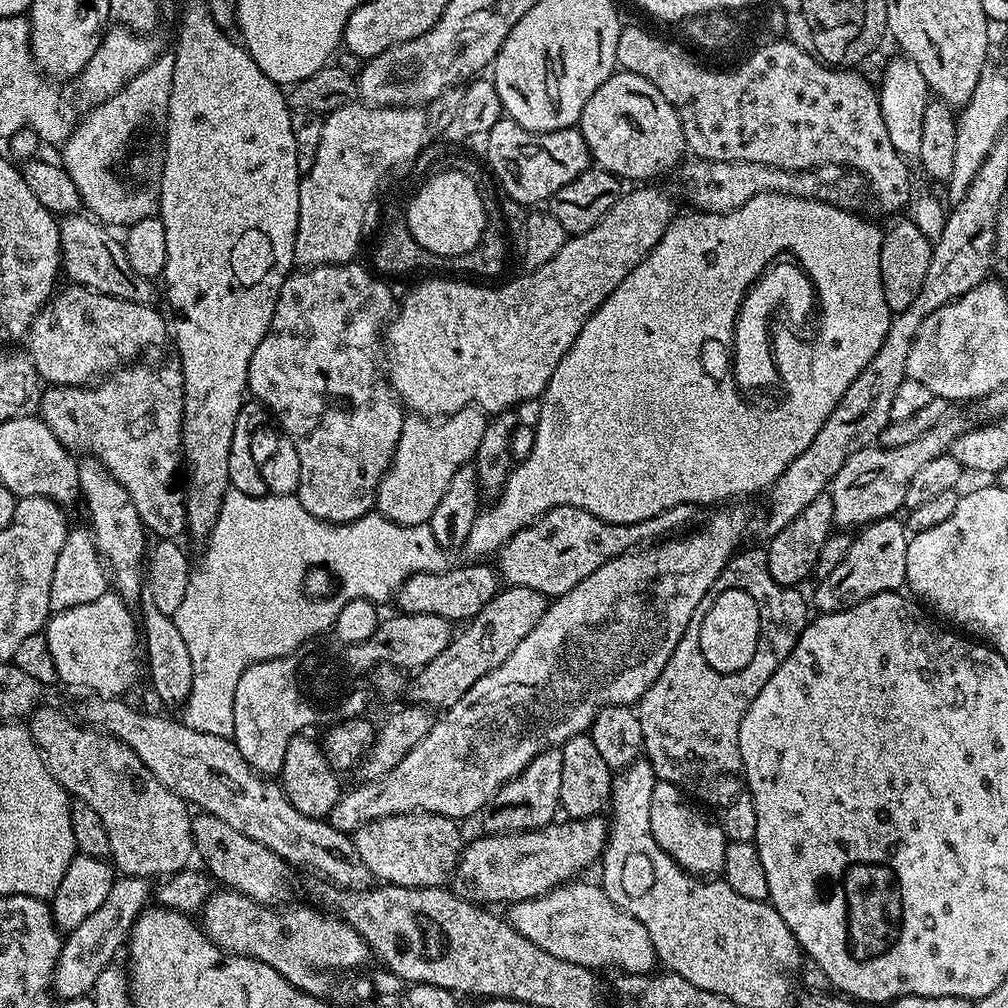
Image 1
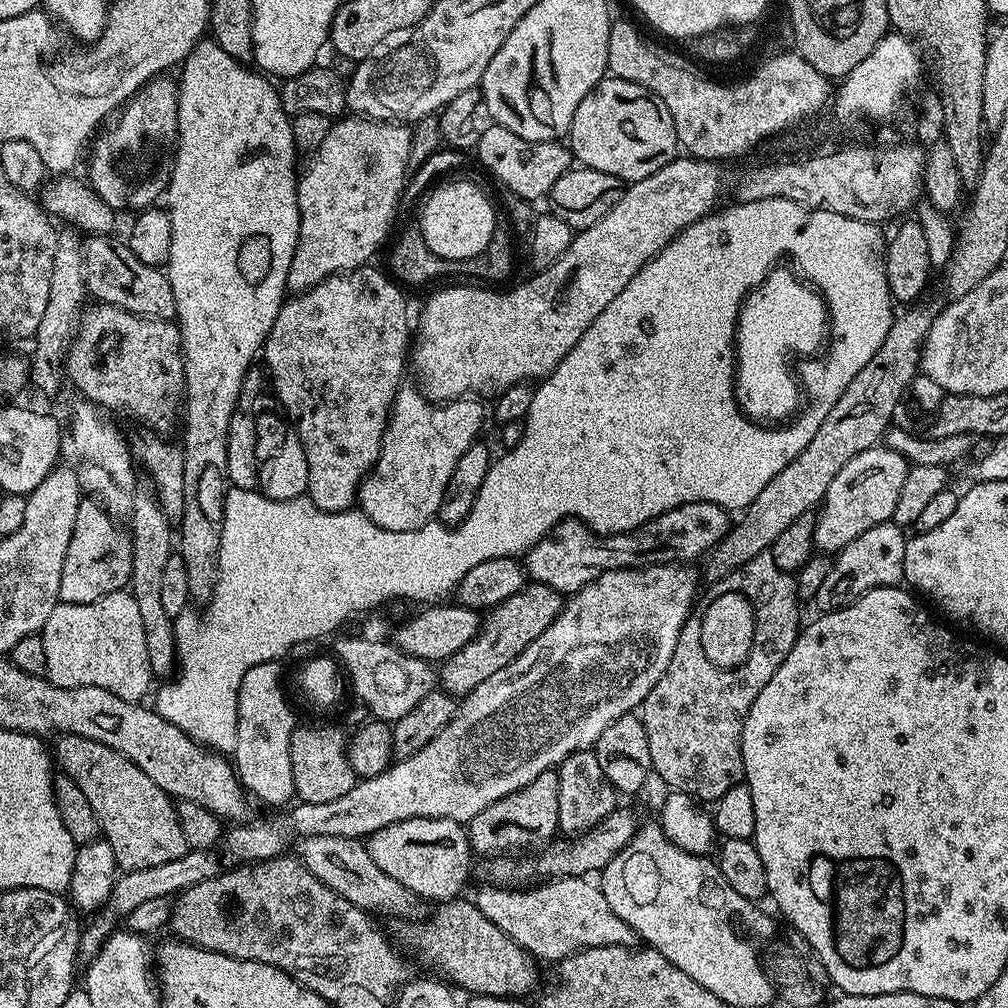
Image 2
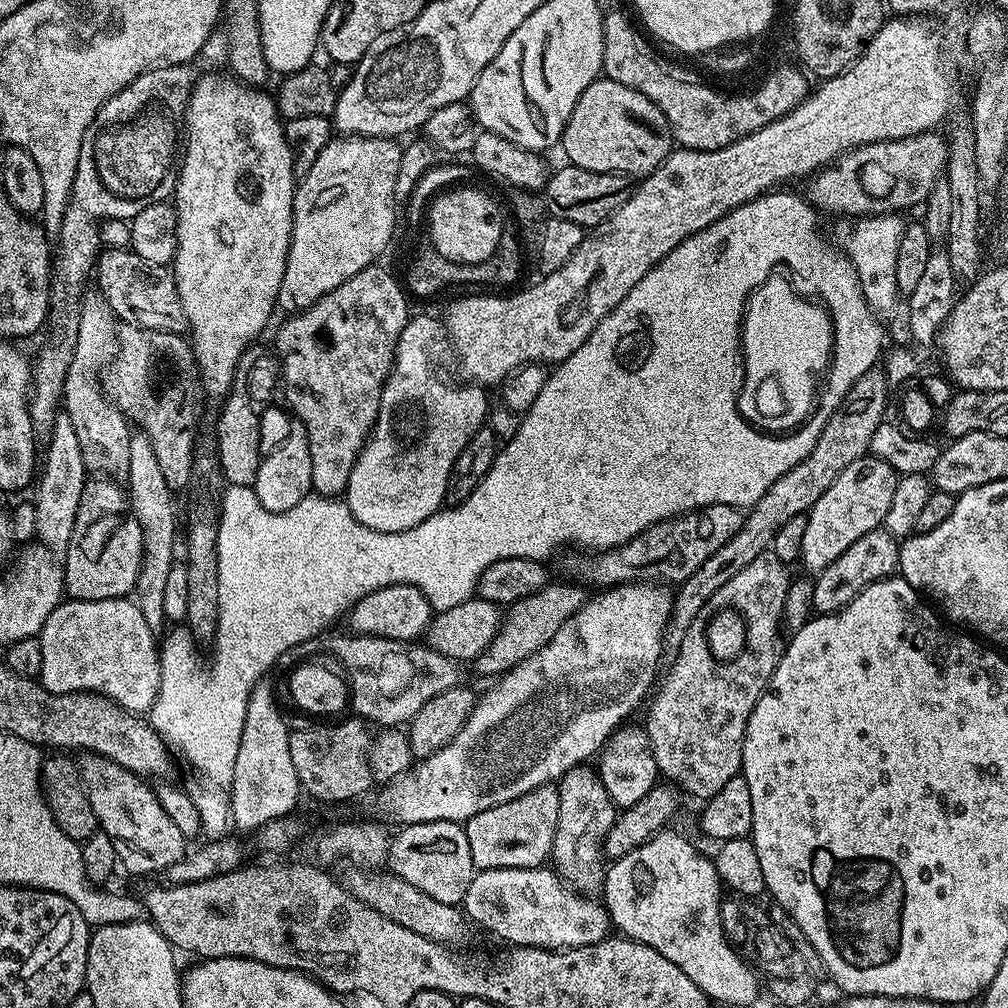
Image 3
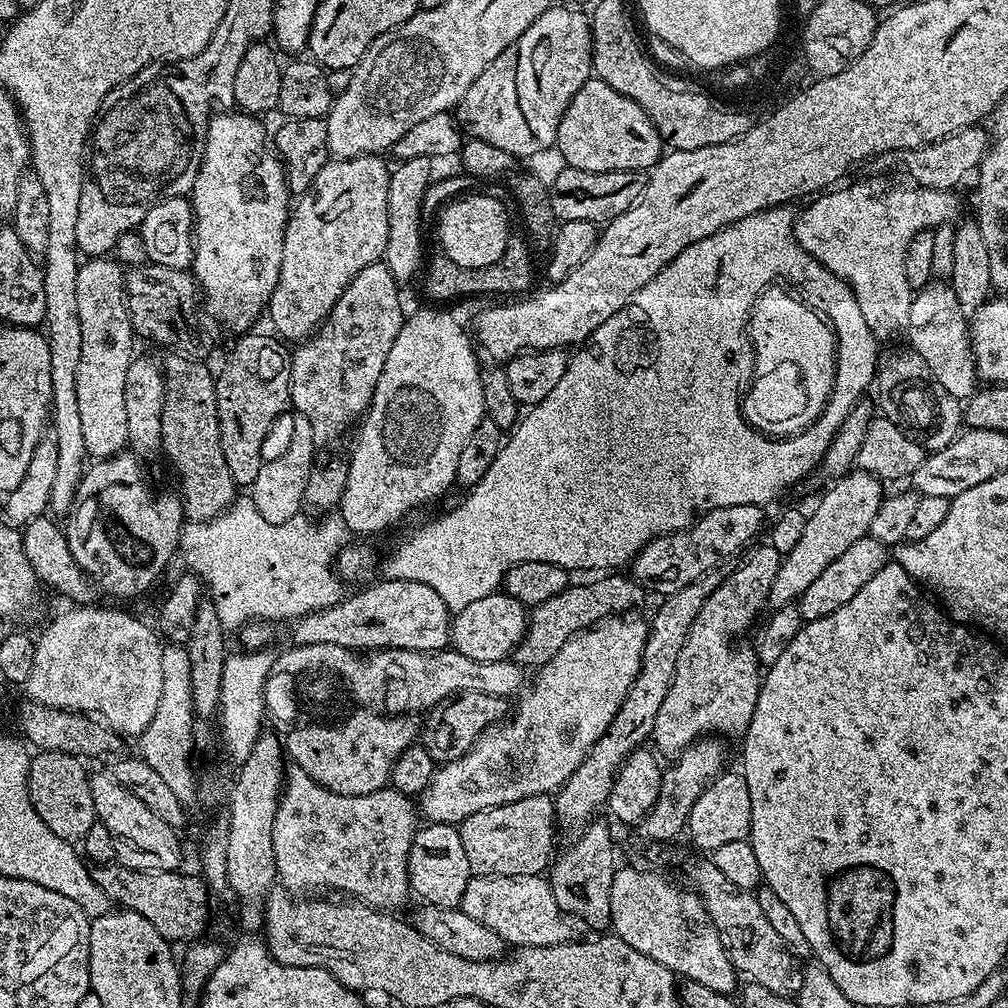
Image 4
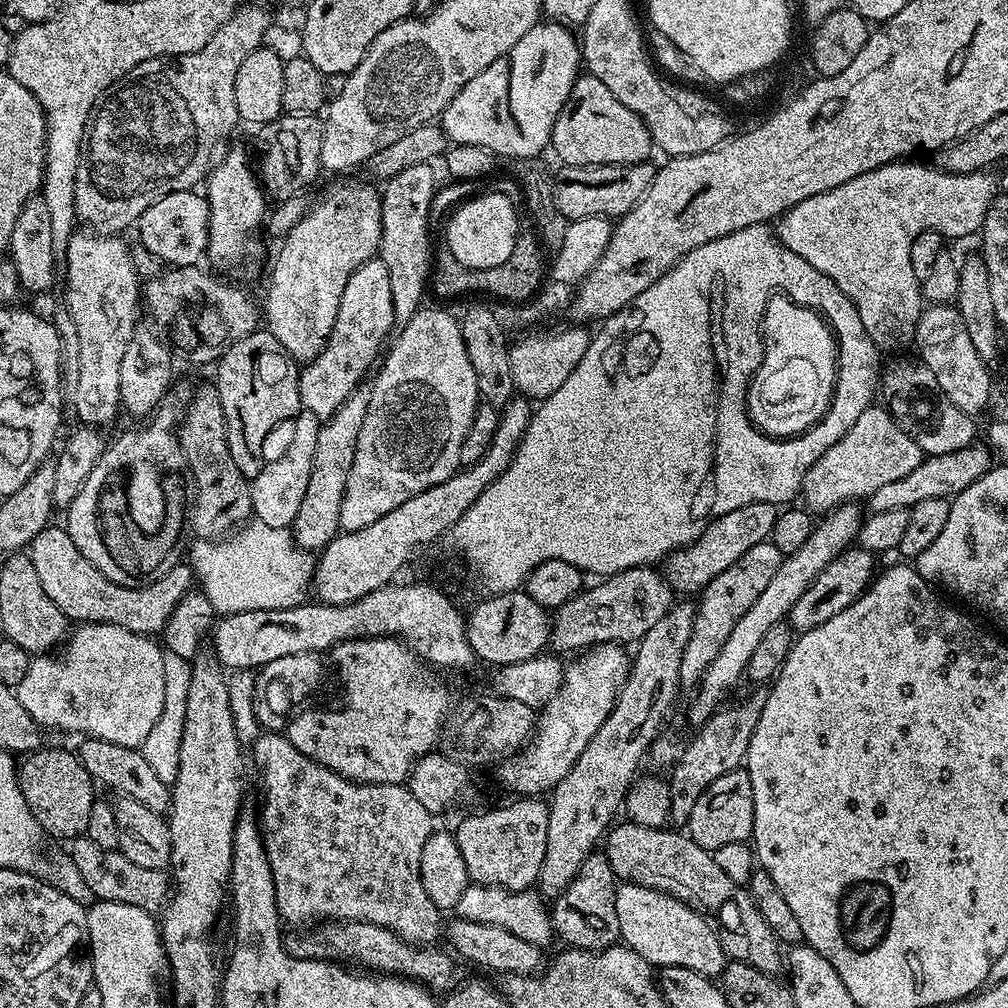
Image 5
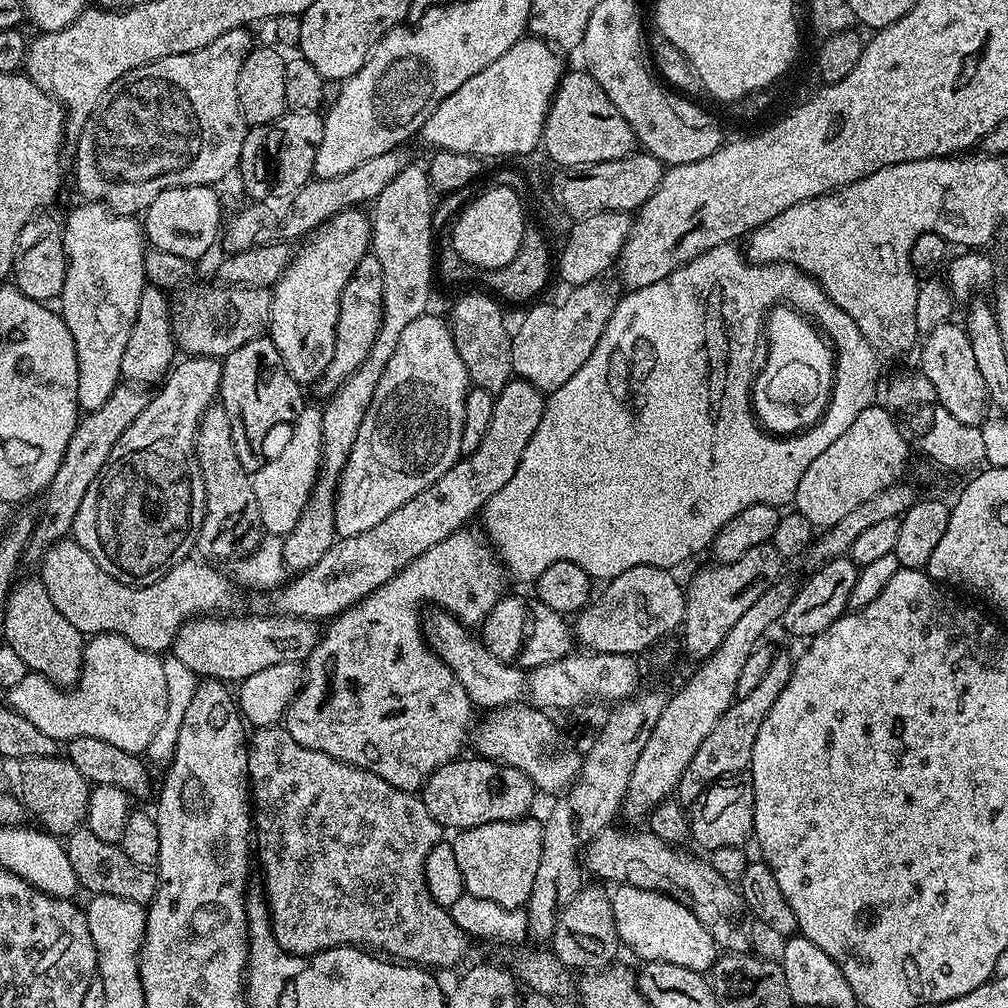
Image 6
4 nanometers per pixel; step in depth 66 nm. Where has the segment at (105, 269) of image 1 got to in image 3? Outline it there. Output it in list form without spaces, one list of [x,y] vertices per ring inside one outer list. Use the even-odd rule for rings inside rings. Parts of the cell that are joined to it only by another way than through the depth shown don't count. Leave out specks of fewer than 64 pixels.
[[[109,248],[101,251],[97,259],[94,280],[100,283],[98,290],[112,307],[117,321],[146,330],[181,334],[189,331],[186,310],[182,310],[182,298],[178,298],[178,286],[171,267],[146,262],[146,258],[138,258],[136,252],[127,248]]]

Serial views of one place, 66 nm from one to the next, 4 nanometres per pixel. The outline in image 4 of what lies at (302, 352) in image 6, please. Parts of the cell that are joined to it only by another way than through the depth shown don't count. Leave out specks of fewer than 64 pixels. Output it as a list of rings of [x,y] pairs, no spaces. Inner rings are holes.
[[[367,154],[361,156],[346,156],[343,158],[329,159],[327,164],[322,166],[322,170],[318,170],[318,174],[314,178],[314,182],[305,191],[299,193],[300,200],[291,205],[290,215],[288,217],[288,225],[284,227],[284,241],[282,242],[282,260],[280,273],[276,282],[276,288],[272,291],[272,295],[268,297],[266,305],[266,316],[272,319],[272,324],[277,328],[275,331],[279,333],[285,341],[299,342],[312,335],[321,324],[328,318],[328,314],[334,302],[338,302],[338,298],[346,290],[346,286],[350,286],[350,282],[355,278],[362,269],[371,264],[377,263],[383,257],[386,250],[386,238],[388,237],[388,223],[386,222],[386,190],[388,189],[388,177],[390,175],[390,164],[384,161],[385,157],[380,154]]]

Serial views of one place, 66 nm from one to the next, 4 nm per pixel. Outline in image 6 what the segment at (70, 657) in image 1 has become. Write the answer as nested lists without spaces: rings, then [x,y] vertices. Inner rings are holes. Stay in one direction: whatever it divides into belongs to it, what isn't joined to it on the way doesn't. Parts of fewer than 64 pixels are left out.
[[[109,632],[85,643],[80,681],[71,690],[50,682],[42,674],[29,672],[18,686],[7,689],[6,696],[8,707],[58,742],[89,736],[137,754],[147,753],[150,738],[154,738],[162,718],[166,718],[166,677],[161,657]]]

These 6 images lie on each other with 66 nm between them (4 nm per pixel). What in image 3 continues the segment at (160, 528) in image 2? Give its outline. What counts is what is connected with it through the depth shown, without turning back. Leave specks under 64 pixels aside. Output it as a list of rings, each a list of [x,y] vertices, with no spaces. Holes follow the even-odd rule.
[[[133,434],[130,438],[130,466],[126,483],[126,492],[130,497],[130,512],[142,526],[144,539],[142,566],[134,599],[138,610],[142,610],[142,618],[146,618],[146,626],[150,626],[152,632],[160,634],[166,628],[162,598],[166,591],[168,575],[177,559],[176,504],[172,501],[173,489],[166,486],[166,478],[162,478],[162,466],[158,466],[158,458],[154,458],[154,446],[146,435]]]

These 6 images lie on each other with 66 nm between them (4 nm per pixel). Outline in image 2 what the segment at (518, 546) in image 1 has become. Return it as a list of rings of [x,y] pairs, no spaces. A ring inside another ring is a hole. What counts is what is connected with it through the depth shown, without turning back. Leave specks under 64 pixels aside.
[[[690,502],[678,506],[674,510],[666,510],[666,514],[656,516],[650,522],[638,526],[629,532],[619,532],[613,536],[601,536],[588,528],[580,520],[565,518],[560,524],[555,524],[548,533],[539,540],[533,548],[528,549],[522,563],[527,575],[535,583],[550,586],[561,594],[575,594],[586,587],[592,580],[604,572],[613,572],[616,568],[648,568],[652,564],[670,564],[673,562],[692,562],[707,557],[712,549],[723,540],[728,533],[729,513],[710,502]]]

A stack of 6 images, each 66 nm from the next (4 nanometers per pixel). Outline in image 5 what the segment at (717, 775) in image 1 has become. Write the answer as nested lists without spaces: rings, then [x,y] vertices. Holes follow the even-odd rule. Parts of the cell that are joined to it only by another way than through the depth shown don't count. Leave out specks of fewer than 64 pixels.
[[[770,542],[759,544],[751,550],[746,550],[746,554],[742,554],[742,558],[738,558],[738,562],[730,566],[730,570],[722,570],[718,578],[714,578],[702,589],[698,596],[698,607],[690,642],[686,642],[686,654],[682,654],[681,685],[699,685],[704,671],[708,669],[708,664],[714,662],[726,638],[730,638],[730,630],[734,630],[738,618],[742,618],[742,614],[746,614],[746,610],[750,610],[750,606],[758,602],[758,594],[766,590],[770,578],[774,578],[774,573],[777,572],[778,566],[782,566],[784,558],[785,553],[780,552],[778,546]]]

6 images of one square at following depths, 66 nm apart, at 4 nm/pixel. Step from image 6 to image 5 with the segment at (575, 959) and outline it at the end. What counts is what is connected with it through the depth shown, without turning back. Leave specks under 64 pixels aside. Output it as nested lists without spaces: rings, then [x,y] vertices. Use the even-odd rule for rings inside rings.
[[[604,854],[588,856],[578,870],[578,874],[568,883],[561,896],[555,897],[550,908],[552,928],[557,937],[561,936],[563,942],[570,948],[584,948],[588,952],[598,952],[602,948],[611,948],[620,940],[620,927],[618,926],[618,910],[616,909],[616,890],[618,881],[612,867],[608,865],[608,857]]]

